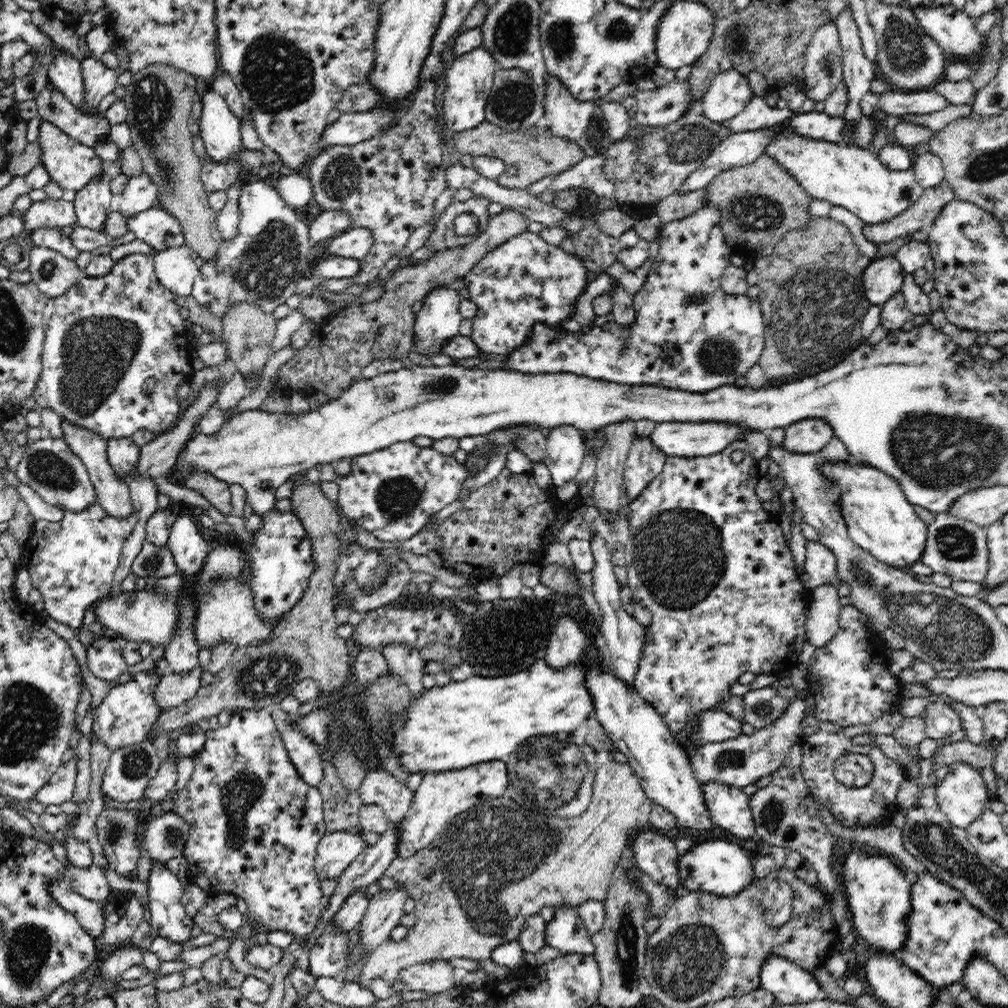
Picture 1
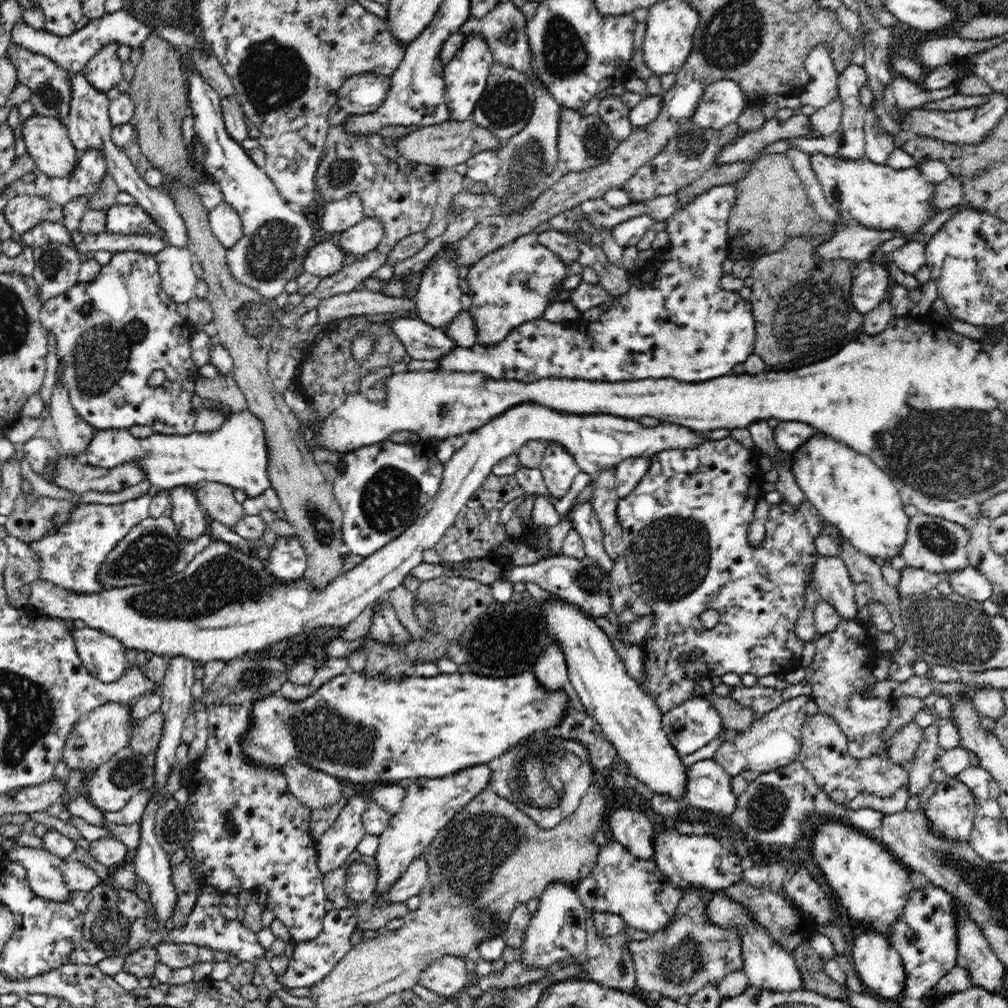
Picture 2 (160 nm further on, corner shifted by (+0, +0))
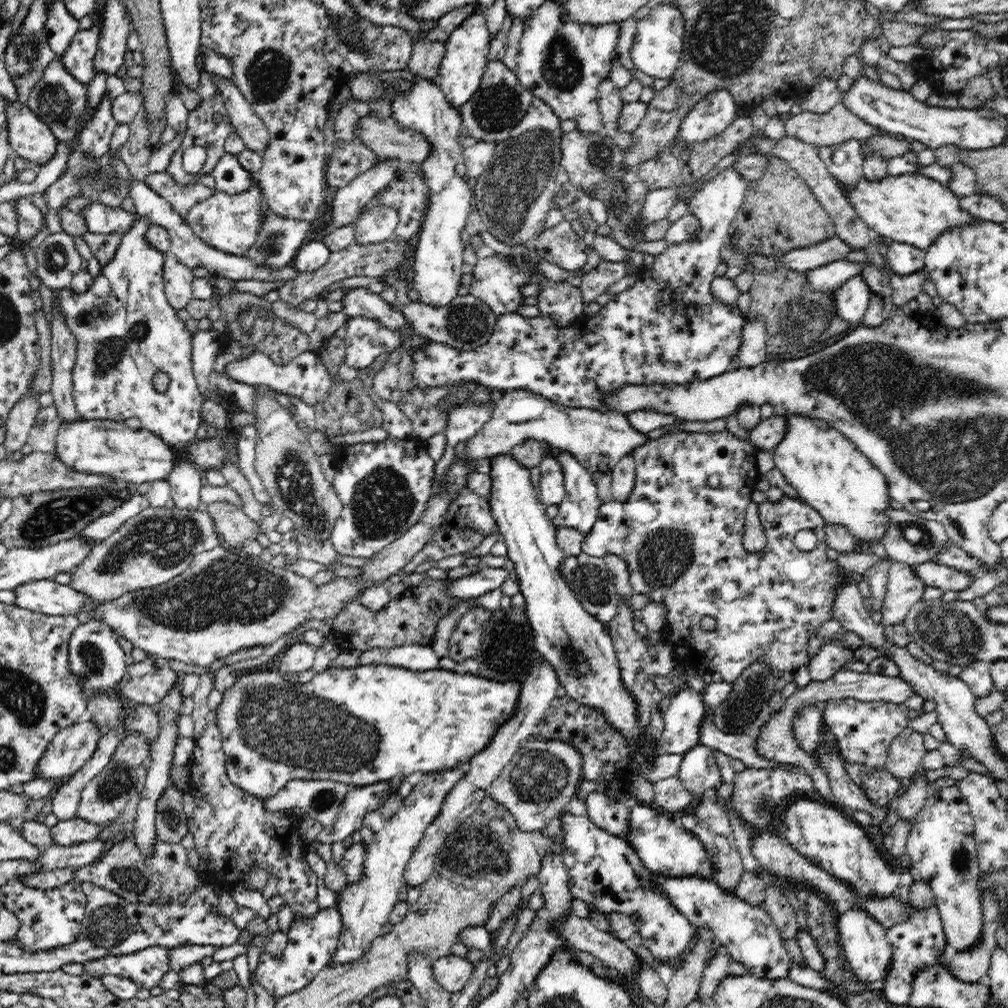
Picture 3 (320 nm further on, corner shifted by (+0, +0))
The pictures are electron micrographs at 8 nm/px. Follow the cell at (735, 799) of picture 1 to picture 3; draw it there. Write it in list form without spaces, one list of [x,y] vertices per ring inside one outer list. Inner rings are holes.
[[[696,744],[682,754],[682,762],[680,762],[677,775],[686,790],[692,792],[694,797],[721,784],[714,750],[702,744]]]

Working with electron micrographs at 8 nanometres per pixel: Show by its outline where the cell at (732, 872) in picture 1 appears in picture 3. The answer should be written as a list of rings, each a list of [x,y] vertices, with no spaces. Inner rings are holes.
[[[636,804],[628,810],[628,834],[623,837],[636,851],[644,867],[654,874],[666,877],[696,876],[710,879],[713,867],[706,855],[702,842],[691,831],[687,831],[674,820],[669,819],[653,805]]]

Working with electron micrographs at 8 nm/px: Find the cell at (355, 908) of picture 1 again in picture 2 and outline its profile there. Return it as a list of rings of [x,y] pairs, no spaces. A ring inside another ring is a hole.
[[[355,861],[346,864],[345,891],[350,900],[356,902],[370,901],[376,890],[377,872],[366,862]]]

